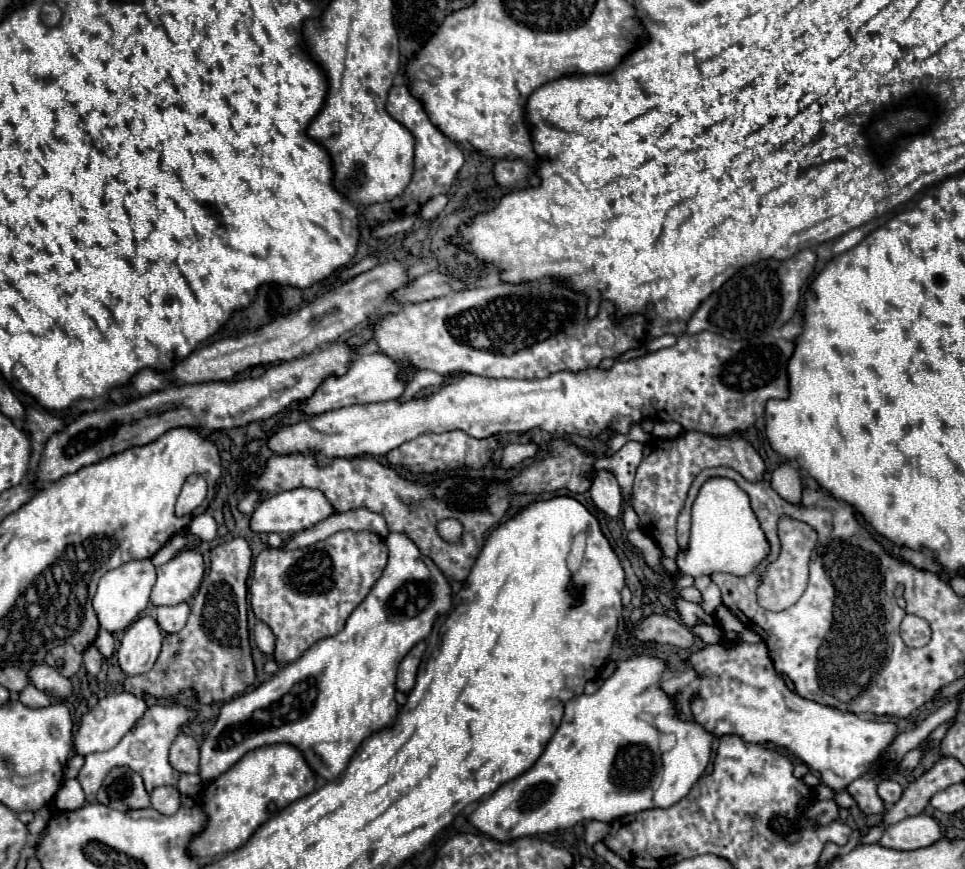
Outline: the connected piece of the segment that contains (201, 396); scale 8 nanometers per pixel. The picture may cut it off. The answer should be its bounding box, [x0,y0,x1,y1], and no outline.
[35,344,353,484]

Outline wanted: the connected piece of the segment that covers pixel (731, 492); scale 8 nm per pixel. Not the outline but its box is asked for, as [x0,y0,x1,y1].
[671,478,769,582]

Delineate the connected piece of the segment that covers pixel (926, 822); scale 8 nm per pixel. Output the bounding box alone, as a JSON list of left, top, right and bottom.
[879,814,941,850]

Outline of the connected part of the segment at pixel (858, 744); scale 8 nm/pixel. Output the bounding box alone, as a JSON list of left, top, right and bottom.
[691,642,897,792]

